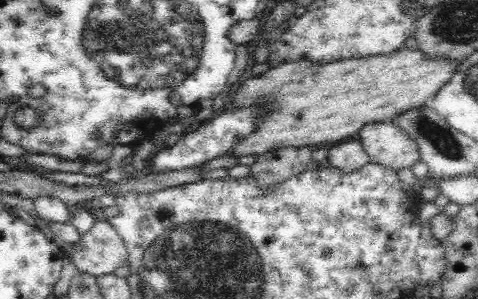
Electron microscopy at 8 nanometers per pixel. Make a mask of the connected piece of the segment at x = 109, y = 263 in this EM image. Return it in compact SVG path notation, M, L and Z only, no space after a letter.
M99 216L94 224L88 233L80 234L80 239L73 245L71 259L79 273L97 278L114 273L127 263L127 248L108 219Z

